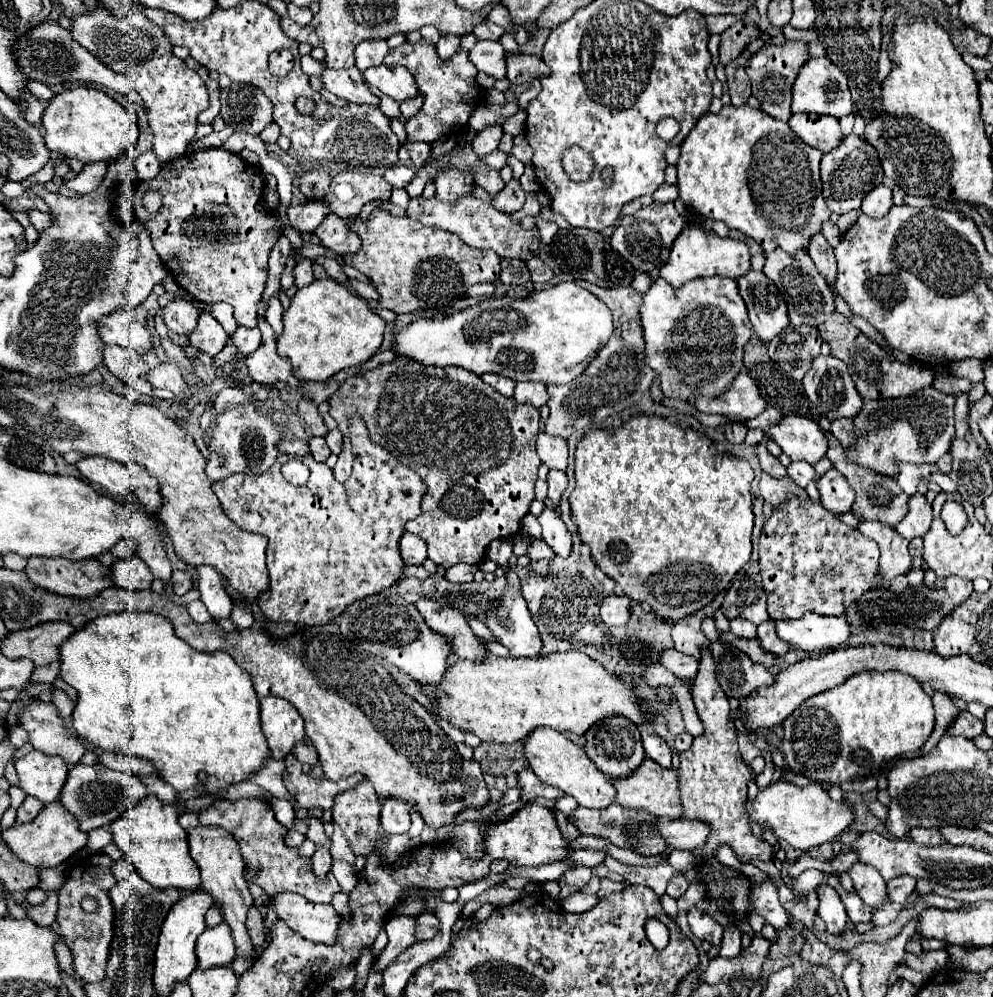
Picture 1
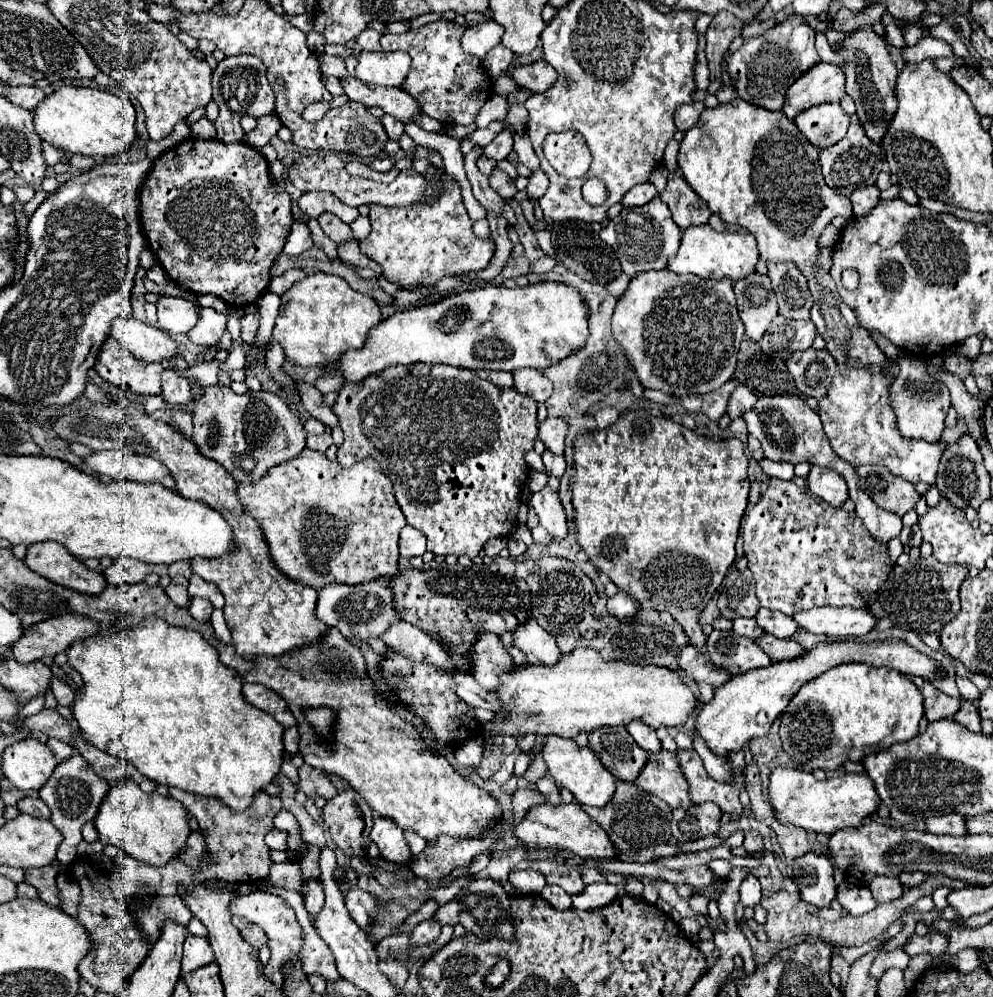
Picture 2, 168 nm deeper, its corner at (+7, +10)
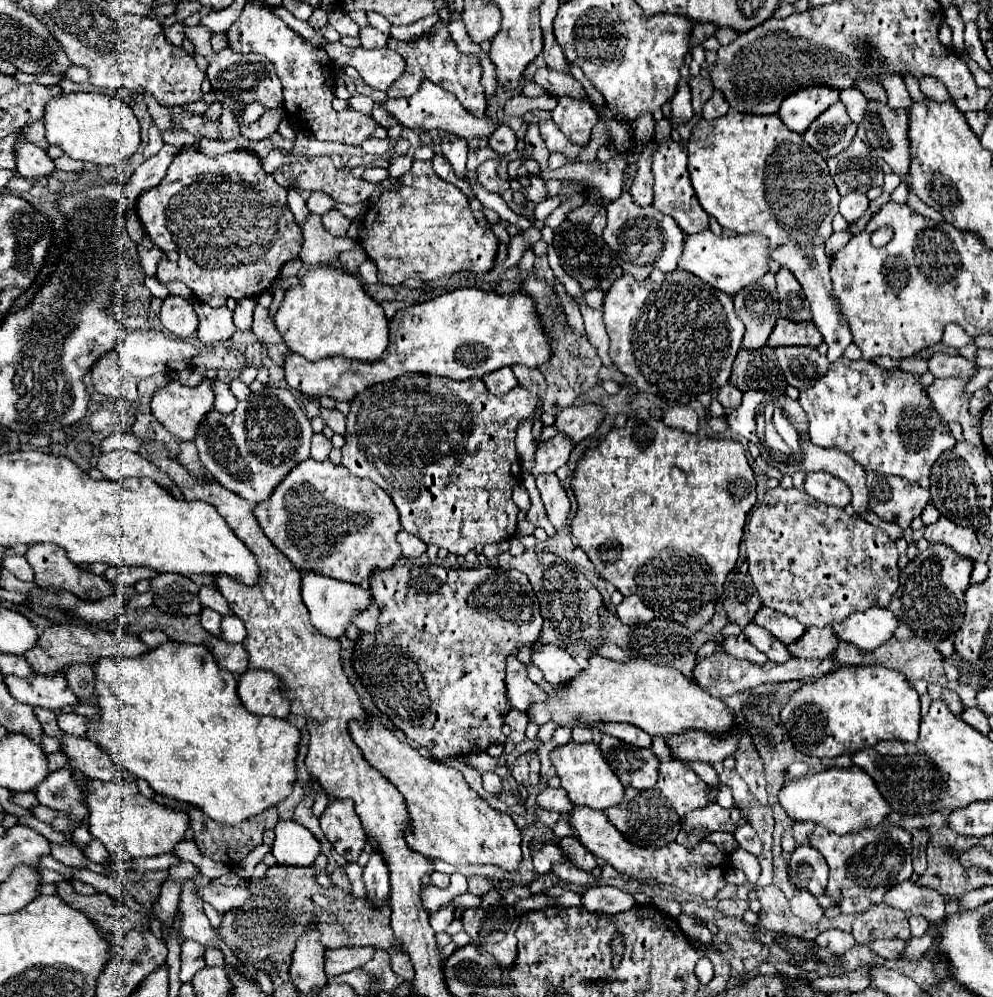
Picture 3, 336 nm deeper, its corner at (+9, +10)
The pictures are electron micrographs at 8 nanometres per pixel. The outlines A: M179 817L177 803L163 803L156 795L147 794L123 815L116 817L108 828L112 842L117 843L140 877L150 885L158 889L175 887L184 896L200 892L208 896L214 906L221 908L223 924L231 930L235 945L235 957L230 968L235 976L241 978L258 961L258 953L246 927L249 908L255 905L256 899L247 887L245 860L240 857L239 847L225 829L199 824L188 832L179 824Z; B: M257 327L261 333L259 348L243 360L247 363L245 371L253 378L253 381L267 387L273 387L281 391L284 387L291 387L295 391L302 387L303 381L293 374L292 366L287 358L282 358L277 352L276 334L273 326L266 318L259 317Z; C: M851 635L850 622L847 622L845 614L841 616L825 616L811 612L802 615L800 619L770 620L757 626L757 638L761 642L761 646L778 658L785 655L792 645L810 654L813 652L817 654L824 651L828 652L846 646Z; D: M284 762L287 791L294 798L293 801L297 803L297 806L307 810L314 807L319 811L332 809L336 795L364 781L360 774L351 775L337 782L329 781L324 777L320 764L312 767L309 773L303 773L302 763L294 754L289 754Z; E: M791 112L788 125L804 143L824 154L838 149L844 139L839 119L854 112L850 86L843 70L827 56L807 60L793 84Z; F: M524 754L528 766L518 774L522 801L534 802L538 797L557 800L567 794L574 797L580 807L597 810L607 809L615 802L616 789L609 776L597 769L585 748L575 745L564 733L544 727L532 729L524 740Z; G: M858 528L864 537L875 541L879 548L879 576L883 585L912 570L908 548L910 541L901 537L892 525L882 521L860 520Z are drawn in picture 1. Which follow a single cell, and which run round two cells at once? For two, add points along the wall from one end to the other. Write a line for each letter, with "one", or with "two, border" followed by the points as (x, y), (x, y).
A: two, border (188, 832), (189, 854), (198, 866), (199, 884), (187, 888), (182, 893)
B: one
C: two, border (774, 621), (775, 631), (790, 645)
D: one
E: two, border (792, 114), (794, 112), (815, 112), (834, 116), (838, 119)
F: two, border (528, 766), (538, 778), (547, 784), (559, 788), (564, 793)
G: one

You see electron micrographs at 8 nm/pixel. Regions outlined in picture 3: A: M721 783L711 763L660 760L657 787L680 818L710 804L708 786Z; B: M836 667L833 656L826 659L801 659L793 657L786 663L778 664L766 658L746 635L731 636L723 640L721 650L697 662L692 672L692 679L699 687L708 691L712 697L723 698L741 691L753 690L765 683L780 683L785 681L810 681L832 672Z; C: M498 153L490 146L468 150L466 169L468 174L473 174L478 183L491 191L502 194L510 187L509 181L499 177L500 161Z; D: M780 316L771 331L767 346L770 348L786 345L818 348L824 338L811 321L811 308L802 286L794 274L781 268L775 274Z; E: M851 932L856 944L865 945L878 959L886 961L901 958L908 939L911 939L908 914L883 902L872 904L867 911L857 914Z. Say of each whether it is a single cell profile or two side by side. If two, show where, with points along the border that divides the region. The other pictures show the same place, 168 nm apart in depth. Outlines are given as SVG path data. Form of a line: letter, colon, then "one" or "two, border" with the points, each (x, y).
A: two, border (685, 764), (696, 774), (707, 786)
B: two, border (721, 650), (756, 664), (764, 664), (768, 660)
C: two, border (498, 158), (487, 158), (473, 173)
D: two, border (780, 316), (790, 320), (810, 321)
E: two, border (906, 942), (899, 938), (875, 938), (872, 941), (862, 943)

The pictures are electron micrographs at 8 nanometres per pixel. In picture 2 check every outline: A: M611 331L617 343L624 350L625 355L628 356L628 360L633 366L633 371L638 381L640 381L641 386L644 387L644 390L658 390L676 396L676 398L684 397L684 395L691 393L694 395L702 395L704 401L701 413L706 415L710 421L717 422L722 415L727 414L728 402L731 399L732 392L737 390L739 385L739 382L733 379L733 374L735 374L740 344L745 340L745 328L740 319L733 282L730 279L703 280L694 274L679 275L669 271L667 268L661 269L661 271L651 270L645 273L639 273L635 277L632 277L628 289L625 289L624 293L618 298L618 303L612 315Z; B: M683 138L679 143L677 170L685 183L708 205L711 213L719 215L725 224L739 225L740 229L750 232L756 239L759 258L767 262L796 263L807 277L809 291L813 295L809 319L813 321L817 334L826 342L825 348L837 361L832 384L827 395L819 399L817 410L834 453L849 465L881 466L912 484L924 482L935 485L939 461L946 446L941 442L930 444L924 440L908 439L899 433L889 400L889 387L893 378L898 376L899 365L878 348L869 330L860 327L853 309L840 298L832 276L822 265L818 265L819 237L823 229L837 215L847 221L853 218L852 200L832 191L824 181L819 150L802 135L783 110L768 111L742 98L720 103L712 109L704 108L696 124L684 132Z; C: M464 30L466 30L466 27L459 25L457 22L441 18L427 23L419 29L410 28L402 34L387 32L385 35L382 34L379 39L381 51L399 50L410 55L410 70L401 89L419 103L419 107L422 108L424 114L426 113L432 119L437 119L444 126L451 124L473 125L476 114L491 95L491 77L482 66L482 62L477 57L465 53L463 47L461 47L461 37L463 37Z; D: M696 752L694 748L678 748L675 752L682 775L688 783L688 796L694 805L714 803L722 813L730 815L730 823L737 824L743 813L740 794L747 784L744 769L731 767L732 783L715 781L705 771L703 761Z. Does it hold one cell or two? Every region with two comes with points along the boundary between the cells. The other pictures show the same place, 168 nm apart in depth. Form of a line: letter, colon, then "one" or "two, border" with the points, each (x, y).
A: two, border (732, 378), (722, 386), (702, 395)
B: two, border (837, 364), (840, 363), (850, 367), (878, 366), (888, 377), (892, 378)
C: one
D: one

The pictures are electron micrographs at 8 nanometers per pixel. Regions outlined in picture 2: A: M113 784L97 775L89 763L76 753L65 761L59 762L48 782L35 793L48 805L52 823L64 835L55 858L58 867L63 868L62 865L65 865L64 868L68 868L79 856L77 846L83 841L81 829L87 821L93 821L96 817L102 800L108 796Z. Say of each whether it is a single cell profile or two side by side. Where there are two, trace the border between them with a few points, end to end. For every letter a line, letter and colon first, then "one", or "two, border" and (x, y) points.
A: one

